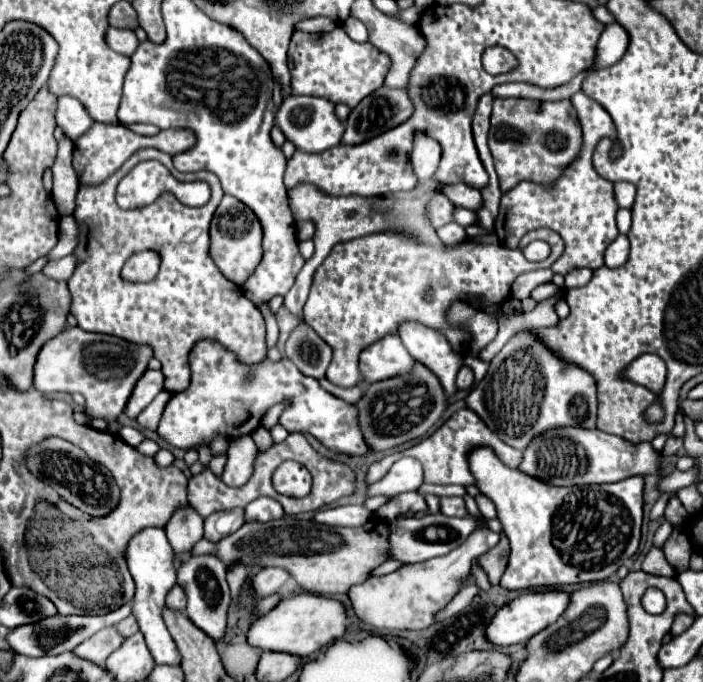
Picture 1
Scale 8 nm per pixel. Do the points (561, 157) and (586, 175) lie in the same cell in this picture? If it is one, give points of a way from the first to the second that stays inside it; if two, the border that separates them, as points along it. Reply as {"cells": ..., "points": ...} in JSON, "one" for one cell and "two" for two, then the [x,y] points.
{"cells":"two","points":[[530,181],[543,185],[551,184],[561,176],[561,173],[572,163],[572,160],[576,159],[582,145],[582,129],[579,122]]}

